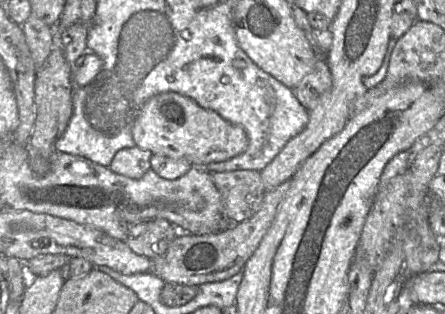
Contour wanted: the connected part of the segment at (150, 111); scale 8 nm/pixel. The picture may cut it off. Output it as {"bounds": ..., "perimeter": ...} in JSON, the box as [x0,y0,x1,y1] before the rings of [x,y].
{"bounds":[132,92,249,167],"perimeter":[[[176,92],[160,93],[147,100],[133,123],[132,135],[136,146],[151,151],[153,155],[186,160],[194,167],[206,167],[210,163],[229,160],[245,152],[249,144],[242,127],[232,124],[215,111],[201,107],[194,100]]]}

